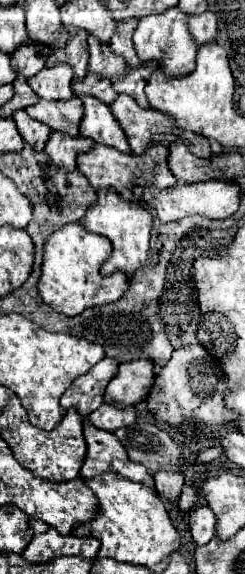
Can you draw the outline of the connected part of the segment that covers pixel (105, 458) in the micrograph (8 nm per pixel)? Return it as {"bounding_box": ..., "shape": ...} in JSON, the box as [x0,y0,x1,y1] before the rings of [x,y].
{"bounding_box":[79,418,153,488],"shape":[[[87,418],[83,422],[83,428],[87,440],[87,456],[79,474],[83,480],[89,480],[103,472],[115,472],[119,476],[125,476],[127,480],[143,482],[153,488],[153,478],[149,476],[147,468],[129,460],[127,450],[123,448],[123,444],[119,444],[119,438],[113,436],[113,432],[95,428]]]}

